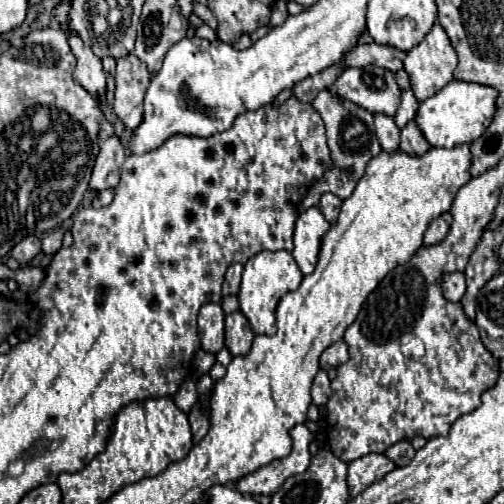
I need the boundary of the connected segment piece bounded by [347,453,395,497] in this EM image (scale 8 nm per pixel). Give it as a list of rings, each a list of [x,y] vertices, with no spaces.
[[[369,453],[365,457],[351,461],[349,463],[349,475],[347,475],[349,495],[351,497],[359,495],[367,485],[381,479],[383,475],[387,475],[393,469],[395,469],[395,463],[383,453]]]

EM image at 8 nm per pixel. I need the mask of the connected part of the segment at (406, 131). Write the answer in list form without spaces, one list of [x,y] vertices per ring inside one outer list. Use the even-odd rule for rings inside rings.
[[[411,119],[403,129],[401,129],[401,151],[407,151],[409,155],[419,155],[423,151],[427,151],[429,143],[425,139],[425,135],[421,133],[421,129],[417,127],[415,119]]]

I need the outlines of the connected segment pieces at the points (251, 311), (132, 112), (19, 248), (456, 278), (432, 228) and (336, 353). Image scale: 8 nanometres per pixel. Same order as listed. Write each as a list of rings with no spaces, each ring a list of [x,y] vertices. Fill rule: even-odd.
[[[261,251],[255,257],[251,257],[243,267],[243,281],[239,291],[239,305],[243,315],[249,319],[253,333],[257,335],[275,335],[275,307],[279,299],[295,291],[303,281],[303,273],[299,271],[293,255],[289,251]]]
[[[129,53],[117,61],[115,81],[113,109],[125,127],[133,131],[143,119],[143,95],[151,83],[151,73],[135,53]]]
[[[27,237],[23,241],[19,241],[13,251],[11,251],[11,257],[17,259],[21,265],[29,265],[37,259],[37,255],[41,253],[41,239],[39,237]]]
[[[459,271],[457,273],[443,273],[441,289],[443,289],[445,299],[449,299],[449,301],[461,301],[461,297],[465,293],[463,273],[459,273]]]
[[[443,213],[441,217],[437,217],[425,231],[425,239],[423,245],[431,247],[431,245],[439,245],[447,233],[449,233],[449,225],[451,225],[451,213]]]
[[[337,341],[331,347],[327,347],[320,357],[320,368],[329,371],[333,367],[339,367],[341,363],[345,363],[345,357],[349,357],[347,353],[347,343],[345,341]]]

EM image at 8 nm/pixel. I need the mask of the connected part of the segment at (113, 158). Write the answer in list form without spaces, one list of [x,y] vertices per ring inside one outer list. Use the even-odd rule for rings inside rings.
[[[117,135],[109,137],[103,145],[101,151],[95,159],[95,167],[93,167],[93,175],[91,175],[91,183],[89,189],[99,193],[103,189],[115,187],[119,183],[119,175],[121,175],[121,165],[125,161],[125,149],[119,141]]]

